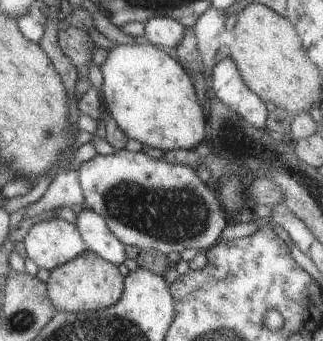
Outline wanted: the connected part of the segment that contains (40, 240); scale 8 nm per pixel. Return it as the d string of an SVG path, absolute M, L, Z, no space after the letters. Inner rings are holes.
M59 217L33 225L25 237L24 245L26 257L34 261L39 268L48 270L55 269L75 257L79 257L80 253L85 253L87 250L87 245L75 224Z

